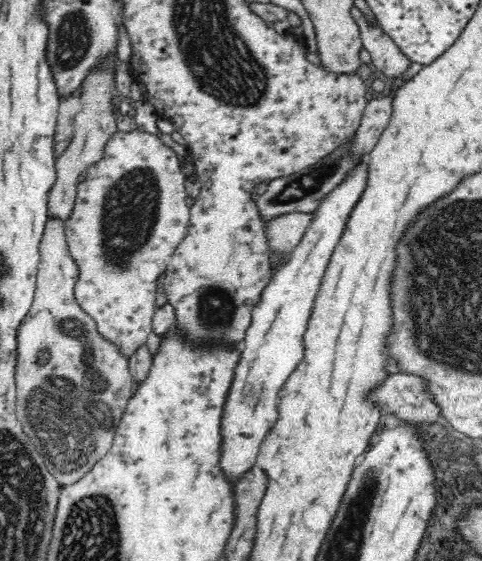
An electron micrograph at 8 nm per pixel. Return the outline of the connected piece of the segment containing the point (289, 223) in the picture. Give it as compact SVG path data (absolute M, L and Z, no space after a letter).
M289 213L278 216L266 224L266 236L272 250L282 252L283 261L299 244L301 236L309 228L311 213Z

